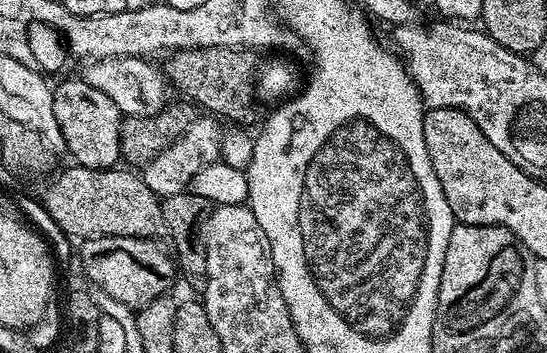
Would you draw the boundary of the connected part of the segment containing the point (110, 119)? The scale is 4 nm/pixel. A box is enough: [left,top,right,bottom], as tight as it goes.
[53,77,123,170]

